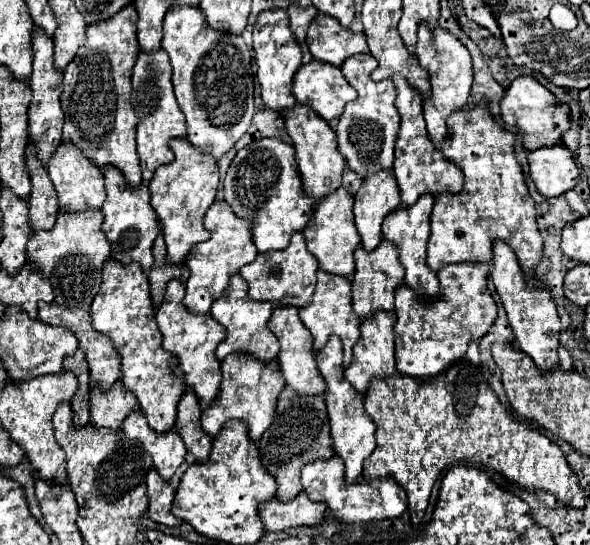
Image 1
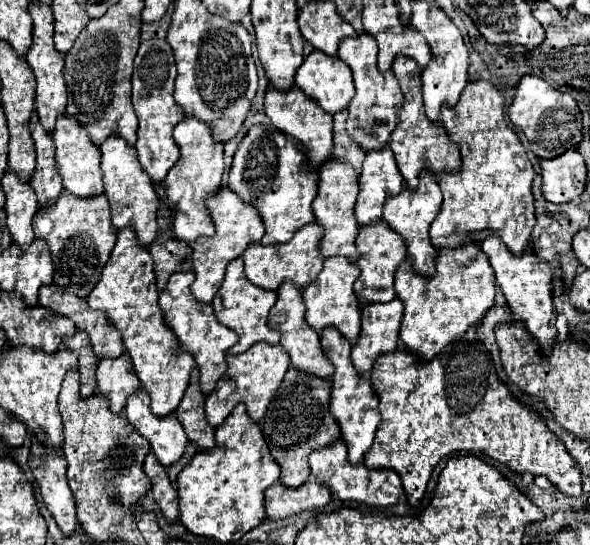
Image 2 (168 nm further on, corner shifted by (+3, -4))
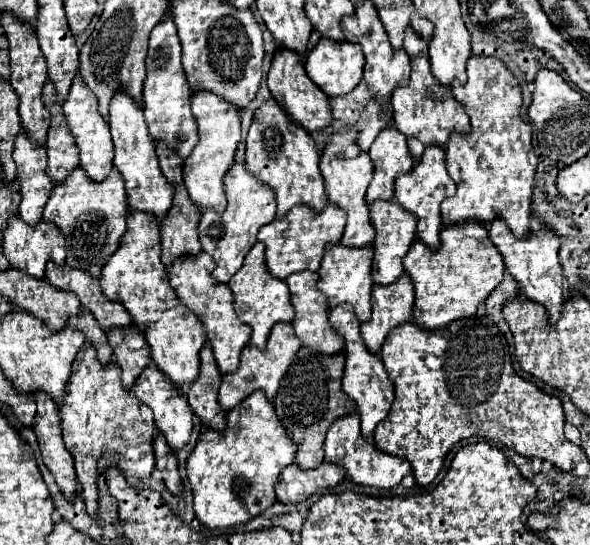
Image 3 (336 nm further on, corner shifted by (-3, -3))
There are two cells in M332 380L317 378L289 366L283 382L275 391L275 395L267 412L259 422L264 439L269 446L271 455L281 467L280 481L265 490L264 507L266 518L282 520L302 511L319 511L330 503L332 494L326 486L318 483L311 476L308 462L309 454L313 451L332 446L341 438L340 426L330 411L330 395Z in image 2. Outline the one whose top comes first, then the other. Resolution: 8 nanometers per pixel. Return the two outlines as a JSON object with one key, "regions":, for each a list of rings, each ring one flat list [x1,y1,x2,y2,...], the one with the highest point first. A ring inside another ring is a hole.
{"regions":[[[289,366,283,382,269,402,267,412,259,424,271,455,281,467,282,486,294,488,306,483,311,476,309,454,317,449,332,446,332,443,341,438,340,426,330,411,331,391,331,379,304,374]],[[310,476,308,481,299,487,282,486,281,481,265,490,264,507,266,518,282,520,302,511,319,511,330,503,332,494,326,486]]]}

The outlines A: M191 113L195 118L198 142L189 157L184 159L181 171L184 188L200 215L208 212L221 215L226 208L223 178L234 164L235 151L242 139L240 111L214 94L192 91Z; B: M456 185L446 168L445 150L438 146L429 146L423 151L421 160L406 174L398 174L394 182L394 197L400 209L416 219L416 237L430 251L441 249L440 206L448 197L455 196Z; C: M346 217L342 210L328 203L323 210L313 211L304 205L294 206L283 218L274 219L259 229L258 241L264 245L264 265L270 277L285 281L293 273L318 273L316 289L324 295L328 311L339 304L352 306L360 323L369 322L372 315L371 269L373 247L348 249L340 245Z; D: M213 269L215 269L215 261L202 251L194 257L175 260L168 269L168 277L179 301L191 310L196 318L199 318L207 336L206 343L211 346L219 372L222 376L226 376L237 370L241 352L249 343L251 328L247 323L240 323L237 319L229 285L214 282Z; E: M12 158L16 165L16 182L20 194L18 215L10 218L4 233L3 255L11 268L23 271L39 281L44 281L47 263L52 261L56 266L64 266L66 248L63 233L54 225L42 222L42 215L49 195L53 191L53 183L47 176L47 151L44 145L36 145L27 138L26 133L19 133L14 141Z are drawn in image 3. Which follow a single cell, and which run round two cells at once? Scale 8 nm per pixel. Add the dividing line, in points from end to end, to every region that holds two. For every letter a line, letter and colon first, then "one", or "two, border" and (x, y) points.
A: one
B: one
C: two, border (339, 243), (332, 244), (323, 253), (318, 272)
D: one
E: two, border (18, 215), (22, 221), (29, 225), (36, 225), (41, 221)

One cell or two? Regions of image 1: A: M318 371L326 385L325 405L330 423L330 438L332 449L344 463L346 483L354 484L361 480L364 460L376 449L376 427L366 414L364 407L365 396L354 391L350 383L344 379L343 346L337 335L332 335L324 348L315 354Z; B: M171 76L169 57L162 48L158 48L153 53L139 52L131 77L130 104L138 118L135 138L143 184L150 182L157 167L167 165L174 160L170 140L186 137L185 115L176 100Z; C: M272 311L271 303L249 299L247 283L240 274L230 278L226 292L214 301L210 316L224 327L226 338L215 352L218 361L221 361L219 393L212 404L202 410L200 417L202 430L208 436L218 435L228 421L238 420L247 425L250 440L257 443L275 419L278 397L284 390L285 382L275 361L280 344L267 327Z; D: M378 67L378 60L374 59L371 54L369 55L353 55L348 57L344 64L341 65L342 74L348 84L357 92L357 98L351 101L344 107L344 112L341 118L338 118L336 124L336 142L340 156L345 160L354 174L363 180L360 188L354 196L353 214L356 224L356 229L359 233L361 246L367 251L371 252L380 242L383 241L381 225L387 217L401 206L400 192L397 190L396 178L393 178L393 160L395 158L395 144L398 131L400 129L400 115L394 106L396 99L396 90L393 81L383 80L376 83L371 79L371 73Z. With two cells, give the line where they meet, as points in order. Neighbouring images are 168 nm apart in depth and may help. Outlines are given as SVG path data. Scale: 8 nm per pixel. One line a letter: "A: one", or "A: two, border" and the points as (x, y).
A: one
B: one
C: two, border (274, 360), (263, 362), (251, 354), (232, 353), (221, 362)
D: two, border (392, 170), (381, 169), (371, 172), (362, 179)

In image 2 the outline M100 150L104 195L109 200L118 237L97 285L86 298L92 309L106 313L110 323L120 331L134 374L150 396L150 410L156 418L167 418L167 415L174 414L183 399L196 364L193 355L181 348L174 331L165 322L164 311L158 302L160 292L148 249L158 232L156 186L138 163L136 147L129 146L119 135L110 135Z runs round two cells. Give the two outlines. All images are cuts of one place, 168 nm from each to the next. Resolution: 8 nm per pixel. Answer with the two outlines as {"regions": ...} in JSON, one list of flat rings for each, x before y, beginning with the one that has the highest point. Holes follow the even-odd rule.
{"regions":[[[110,135,100,146,102,158,104,195,111,206,112,223,118,230,131,227,135,230,141,246,149,246,158,232,157,211,159,199,153,180,138,163,135,146,129,146,119,135]],[[131,227,118,230,117,244,97,285,86,297,87,302,92,309,106,313,110,323,120,331,134,374,150,396,150,410,156,418,167,418,167,415,174,414,183,399,196,364,193,355,181,348,174,331,165,322,159,297,154,262,148,246,141,246]]]}

